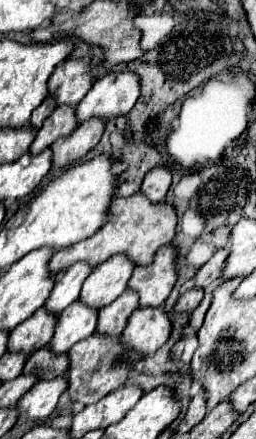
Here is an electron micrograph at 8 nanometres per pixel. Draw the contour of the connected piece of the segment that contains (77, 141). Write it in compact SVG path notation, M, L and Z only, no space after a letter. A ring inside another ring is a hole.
M91 118L77 126L69 136L63 136L51 144L53 168L67 168L85 158L85 154L101 140L105 130L103 118Z

